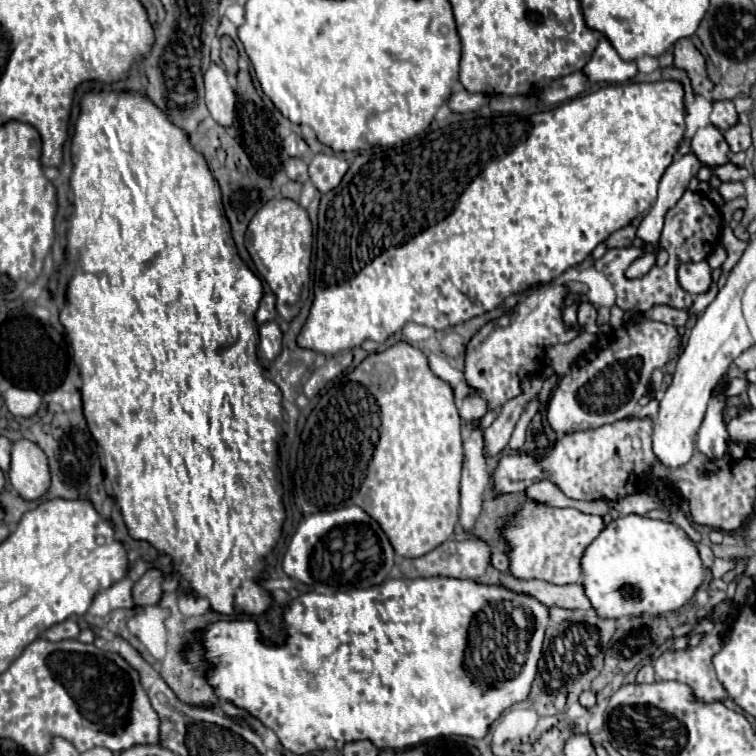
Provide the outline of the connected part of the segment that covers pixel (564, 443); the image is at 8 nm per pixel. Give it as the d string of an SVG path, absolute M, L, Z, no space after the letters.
M626 419L598 429L568 433L556 441L554 449L550 451L536 449L532 455L502 455L492 471L494 497L520 493L540 479L552 481L566 497L578 501L616 501L620 497L632 495L636 493L636 479L644 479L644 475L648 477L648 473L654 471L652 465L656 463L656 457L652 453L650 435L650 419Z

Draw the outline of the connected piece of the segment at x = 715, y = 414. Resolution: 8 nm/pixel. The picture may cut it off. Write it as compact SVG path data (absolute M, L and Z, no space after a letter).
M712 395L704 423L700 425L700 435L698 435L698 451L706 455L708 461L720 459L726 453L730 443L722 413L724 413L724 397Z

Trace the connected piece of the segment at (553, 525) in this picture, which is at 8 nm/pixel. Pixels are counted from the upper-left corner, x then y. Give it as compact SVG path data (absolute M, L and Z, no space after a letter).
M526 499L514 525L504 531L510 543L510 573L518 579L544 579L548 583L578 583L582 573L582 555L602 531L602 517L584 515L578 509L556 509Z

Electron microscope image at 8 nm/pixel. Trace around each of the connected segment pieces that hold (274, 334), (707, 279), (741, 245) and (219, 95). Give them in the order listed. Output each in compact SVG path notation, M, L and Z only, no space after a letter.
M276 321L272 323L262 323L258 327L260 331L260 345L258 345L258 355L264 359L274 359L280 353L280 343L282 343L282 331Z
M688 261L678 267L678 283L690 295L706 293L712 283L712 269L706 261Z
M726 227L726 229L724 229L722 245L728 249L728 259L726 259L726 263L720 267L720 269L724 271L724 269L732 269L732 267L734 267L734 263L740 259L740 255L742 255L744 249L746 249L746 243L744 243L744 241L738 241L738 239L734 237L732 229Z
M212 63L210 69L204 73L204 83L206 83L206 107L212 119L222 127L232 127L236 95L234 89L230 87L224 67Z

